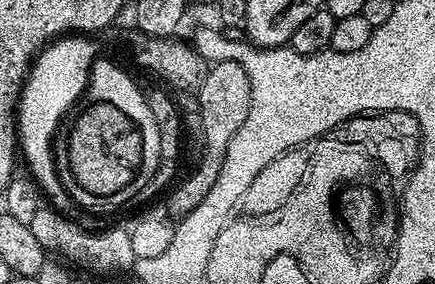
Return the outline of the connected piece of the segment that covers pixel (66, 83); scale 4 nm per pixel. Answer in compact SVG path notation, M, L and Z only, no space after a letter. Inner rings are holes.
M66 34L41 49L29 69L17 104L17 145L22 160L28 166L29 177L41 189L49 207L76 223L81 223L86 214L65 190L64 183L57 174L54 134L62 116L83 97L93 62L99 59L98 46L92 40L95 39L82 34Z

